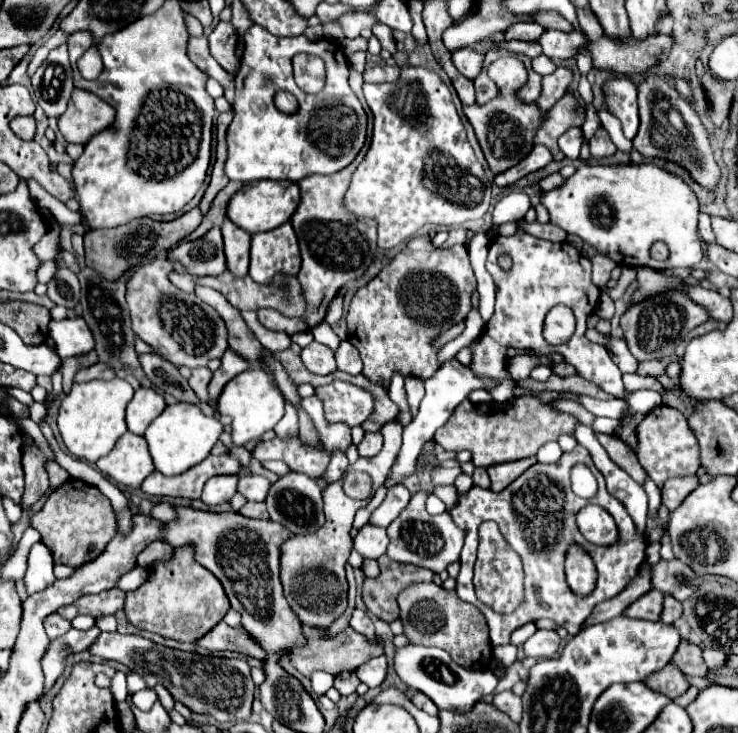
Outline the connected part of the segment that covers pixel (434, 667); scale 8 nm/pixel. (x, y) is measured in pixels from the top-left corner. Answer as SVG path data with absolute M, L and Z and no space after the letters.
M407 645L395 655L397 675L413 689L425 693L439 709L447 709L451 713L467 713L473 705L485 695L493 693L497 687L497 675L493 671L469 671L457 665L451 655L439 647L421 647Z

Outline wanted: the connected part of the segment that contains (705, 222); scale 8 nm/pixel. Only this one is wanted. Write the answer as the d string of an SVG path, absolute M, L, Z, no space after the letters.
M705 213L699 215L699 235L701 235L703 243L711 243L711 241L717 243L717 241L715 241L715 233L713 233L713 229L711 229L711 217L705 215Z

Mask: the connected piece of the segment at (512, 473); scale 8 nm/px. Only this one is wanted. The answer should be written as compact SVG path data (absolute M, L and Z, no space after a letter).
M527 457L525 461L511 461L509 465L491 465L487 467L487 473L491 477L491 491L499 493L507 485L511 485L521 473L525 473L531 465L535 465L535 457Z

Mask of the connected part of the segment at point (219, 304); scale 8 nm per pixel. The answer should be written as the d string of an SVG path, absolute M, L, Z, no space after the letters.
M195 285L193 293L201 301L205 301L207 305L211 305L219 311L219 315L223 317L227 331L229 331L229 347L233 347L237 353L241 353L245 359L249 359L253 367L261 367L261 349L263 347L255 339L255 335L249 331L249 327L245 325L239 311L233 305L229 305L229 301L225 301L225 297L221 297L221 293L217 293L215 289Z

